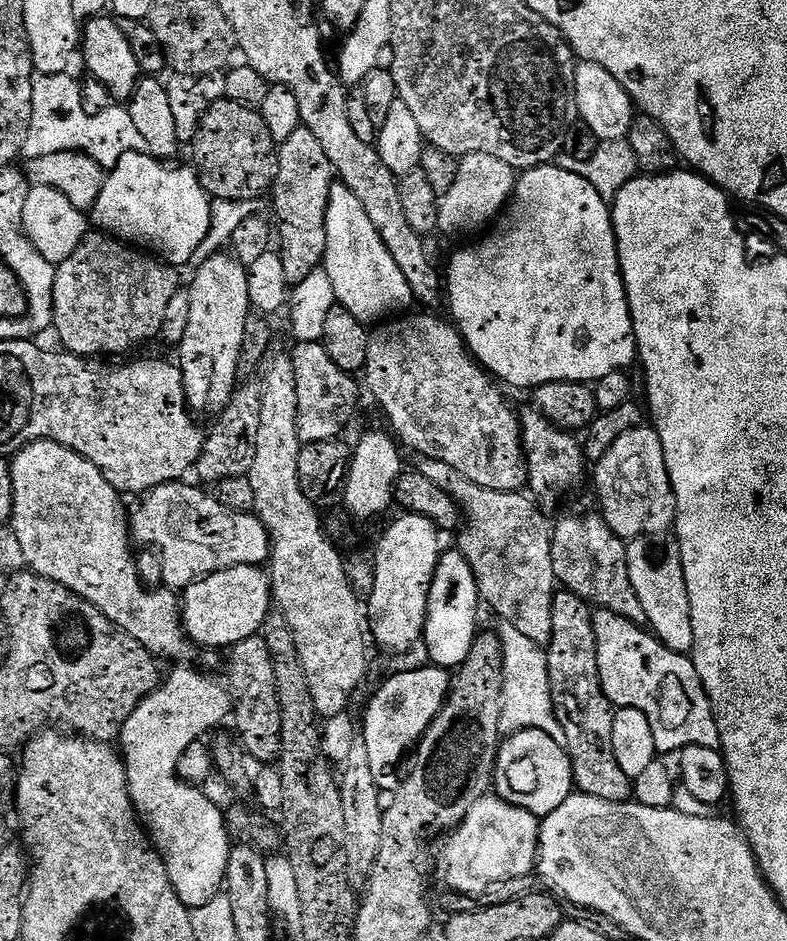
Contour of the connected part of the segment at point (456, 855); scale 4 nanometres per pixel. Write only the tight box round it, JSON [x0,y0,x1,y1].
[444,794,540,898]

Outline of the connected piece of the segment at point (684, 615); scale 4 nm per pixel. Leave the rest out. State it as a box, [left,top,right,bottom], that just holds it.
[628,538,694,655]

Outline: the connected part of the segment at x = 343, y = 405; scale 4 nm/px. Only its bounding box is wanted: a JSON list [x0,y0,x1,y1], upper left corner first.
[291,343,360,445]

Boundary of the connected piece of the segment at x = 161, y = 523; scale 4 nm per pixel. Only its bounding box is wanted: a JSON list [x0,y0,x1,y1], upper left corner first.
[130,482,270,590]

